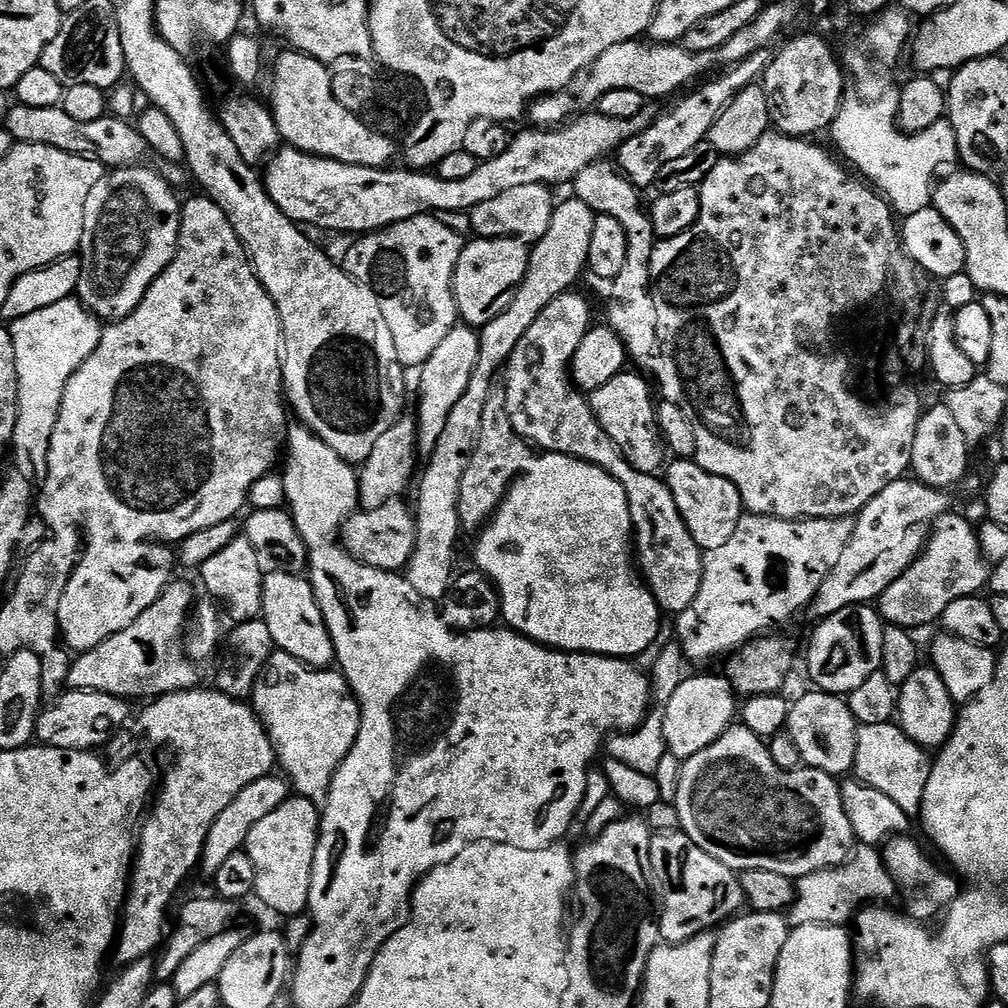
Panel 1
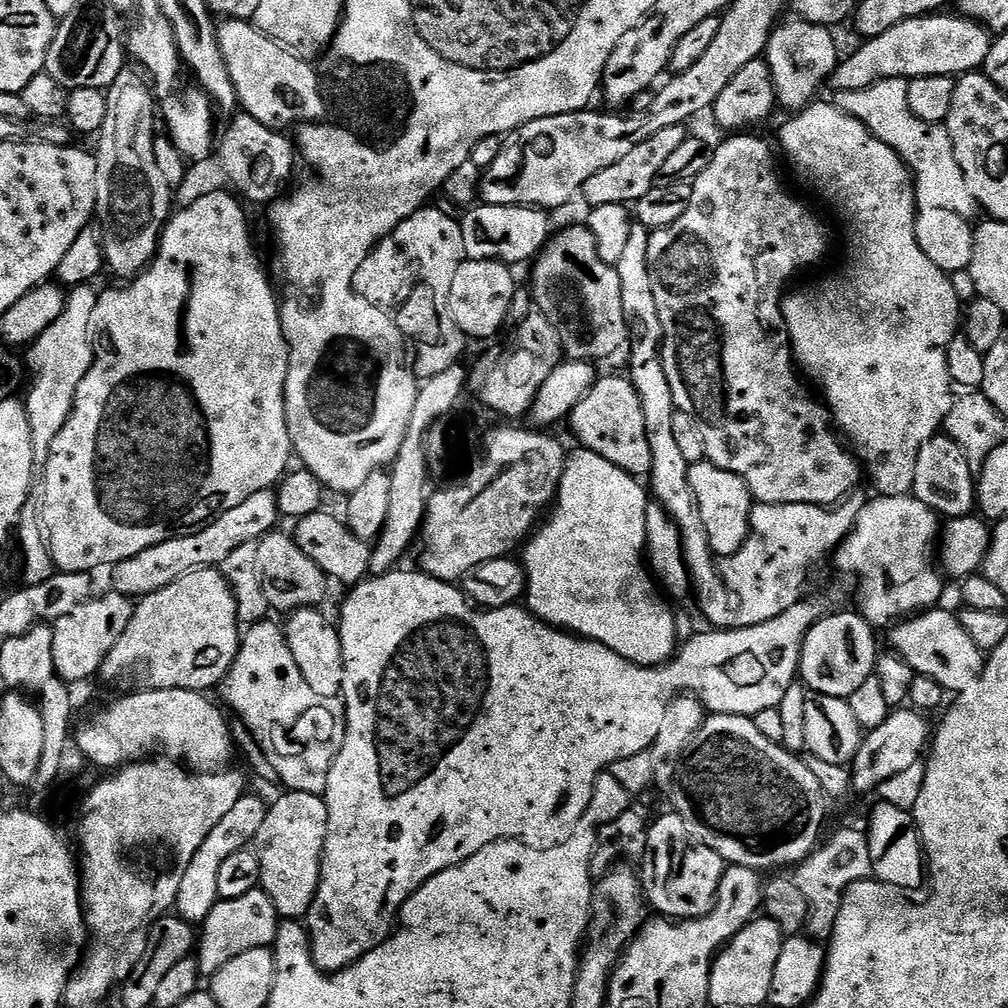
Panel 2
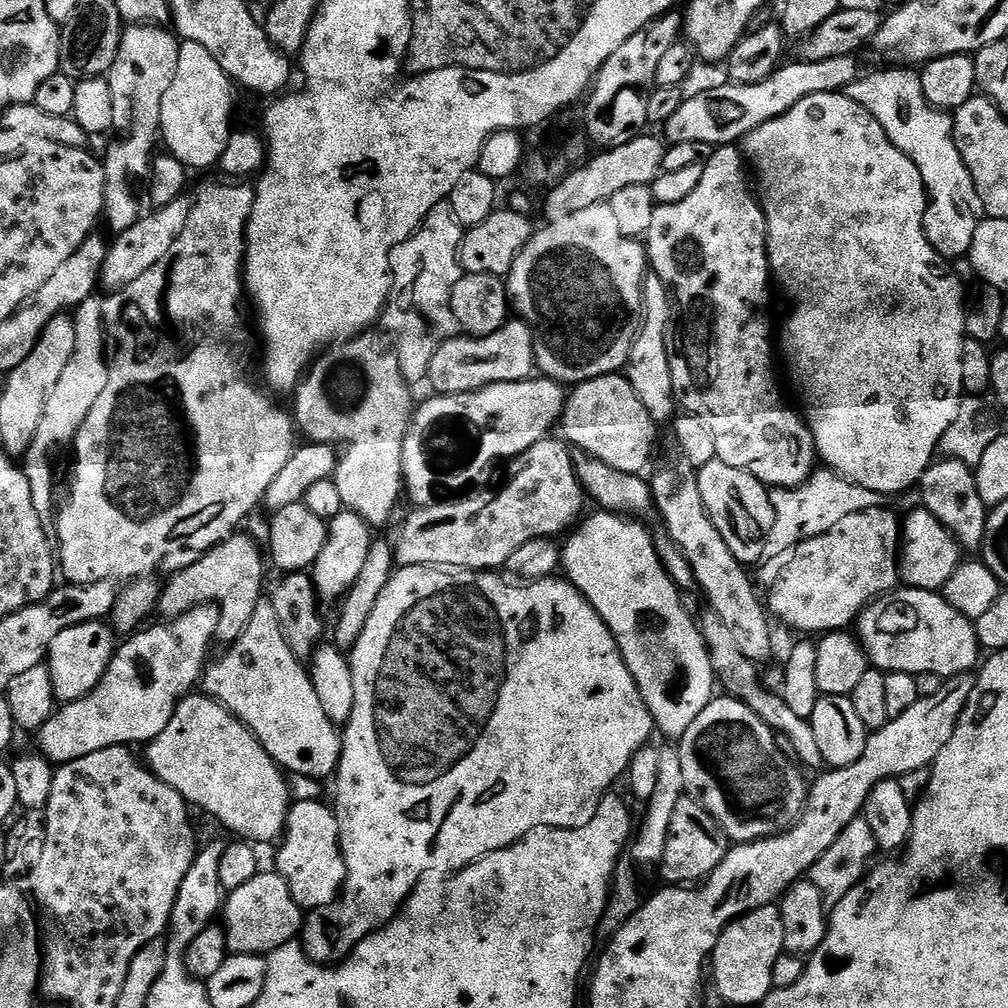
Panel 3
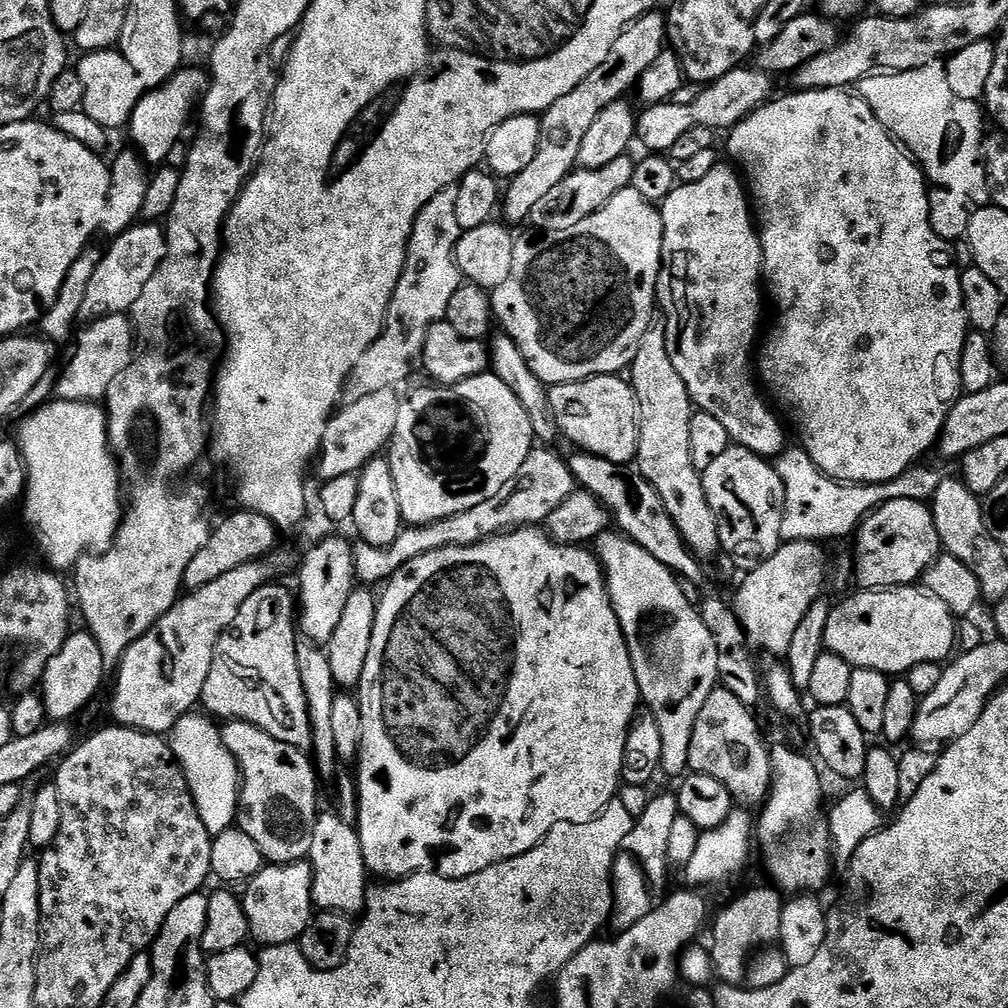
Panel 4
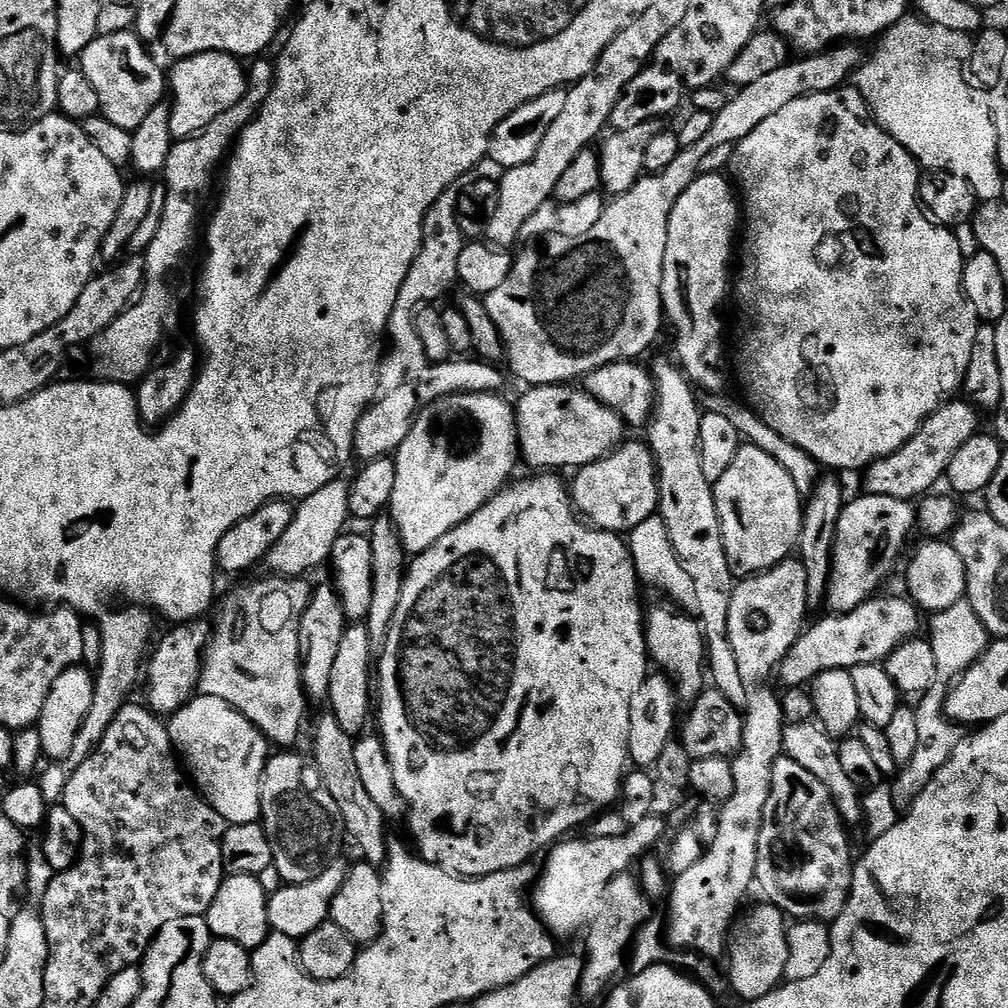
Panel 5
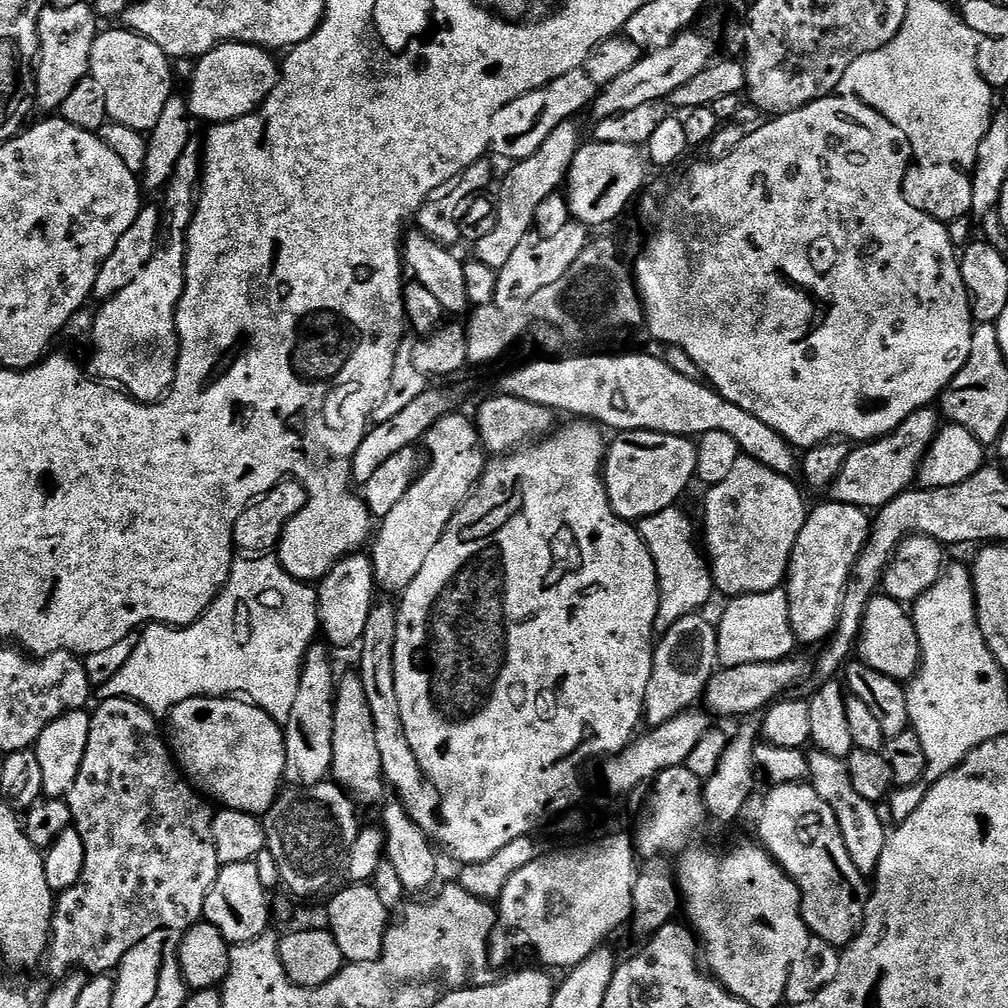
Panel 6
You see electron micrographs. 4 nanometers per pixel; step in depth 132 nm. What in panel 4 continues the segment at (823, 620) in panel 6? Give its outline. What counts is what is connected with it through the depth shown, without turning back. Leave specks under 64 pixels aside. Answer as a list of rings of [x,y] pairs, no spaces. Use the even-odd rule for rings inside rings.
[[[898,498],[880,504],[860,521],[856,540],[856,580],[861,589],[883,590],[912,586],[926,569],[942,555],[938,526],[934,526],[932,509],[925,501]]]

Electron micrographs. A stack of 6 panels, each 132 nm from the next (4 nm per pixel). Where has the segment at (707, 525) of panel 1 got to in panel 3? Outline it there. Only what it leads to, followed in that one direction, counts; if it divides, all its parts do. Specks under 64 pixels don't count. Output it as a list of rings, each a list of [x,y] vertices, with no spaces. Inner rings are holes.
[[[717,459],[698,469],[696,481],[704,509],[708,511],[714,526],[718,526],[718,534],[722,534],[726,546],[730,546],[730,554],[734,554],[734,558],[745,566],[758,563],[768,548],[772,528],[777,527],[769,489],[758,478],[754,478],[754,474],[726,466],[726,462]]]

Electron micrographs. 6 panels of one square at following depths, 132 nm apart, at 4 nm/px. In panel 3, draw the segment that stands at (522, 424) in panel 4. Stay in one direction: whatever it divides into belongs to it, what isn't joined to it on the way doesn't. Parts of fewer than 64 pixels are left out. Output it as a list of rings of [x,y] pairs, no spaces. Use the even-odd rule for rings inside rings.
[[[529,378],[491,384],[473,392],[458,394],[429,395],[424,405],[417,407],[412,414],[412,423],[404,436],[402,446],[402,470],[404,471],[404,488],[406,496],[416,506],[437,503],[438,498],[449,494],[472,494],[487,482],[487,472],[499,460],[508,460],[511,456],[523,457],[524,453],[545,439],[552,427],[557,427],[558,421],[564,415],[566,399],[565,385],[559,380],[547,378]]]

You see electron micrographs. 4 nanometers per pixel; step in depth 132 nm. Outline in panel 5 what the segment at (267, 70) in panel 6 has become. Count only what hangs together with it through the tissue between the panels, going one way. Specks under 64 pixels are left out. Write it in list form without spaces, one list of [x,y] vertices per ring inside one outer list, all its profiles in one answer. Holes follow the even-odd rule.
[[[207,51],[206,54],[188,56],[175,61],[168,74],[168,92],[174,102],[169,103],[169,122],[173,139],[184,139],[200,132],[215,118],[230,110],[242,100],[248,85],[247,71],[241,61],[220,51]]]

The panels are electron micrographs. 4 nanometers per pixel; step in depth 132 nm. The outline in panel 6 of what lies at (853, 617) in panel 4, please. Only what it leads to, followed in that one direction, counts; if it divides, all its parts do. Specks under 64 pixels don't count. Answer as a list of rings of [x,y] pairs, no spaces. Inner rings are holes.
[[[789,658],[786,660],[775,660],[774,662],[754,662],[746,666],[730,666],[729,668],[721,667],[715,671],[704,687],[702,695],[703,703],[706,705],[709,713],[715,714],[717,712],[720,716],[744,716],[746,718],[750,712],[759,713],[767,709],[773,702],[781,699],[785,695],[784,692],[791,684],[796,684],[804,676],[804,664],[797,658]]]

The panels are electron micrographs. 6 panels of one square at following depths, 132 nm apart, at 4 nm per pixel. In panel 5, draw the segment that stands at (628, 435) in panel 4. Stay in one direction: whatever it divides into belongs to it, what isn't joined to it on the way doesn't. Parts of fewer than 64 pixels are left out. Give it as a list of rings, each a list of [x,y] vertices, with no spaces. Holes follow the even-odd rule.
[[[538,384],[529,387],[527,391],[520,401],[515,401],[514,411],[518,452],[523,463],[525,460],[530,467],[536,468],[532,470],[560,470],[556,468],[579,470],[608,455],[625,439],[626,425],[619,414],[595,400],[583,387],[568,384]]]

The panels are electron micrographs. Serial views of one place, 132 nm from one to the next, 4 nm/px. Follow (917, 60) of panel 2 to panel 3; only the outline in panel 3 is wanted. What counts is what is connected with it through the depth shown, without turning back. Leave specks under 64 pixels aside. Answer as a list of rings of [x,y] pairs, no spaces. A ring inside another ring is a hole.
[[[853,55],[830,58],[826,62],[784,62],[774,74],[770,74],[770,78],[757,84],[723,82],[717,88],[708,88],[697,96],[689,95],[674,116],[662,125],[662,132],[665,132],[663,135],[669,145],[682,142],[706,142],[713,146],[735,145],[758,126],[798,106],[802,98],[810,98],[810,94],[847,90],[862,72],[856,61],[857,57]]]

